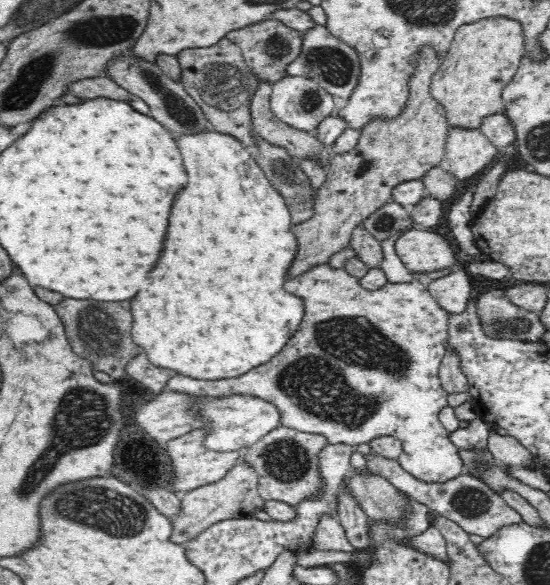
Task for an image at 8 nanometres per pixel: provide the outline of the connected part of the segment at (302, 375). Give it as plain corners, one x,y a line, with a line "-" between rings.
399,234
381,243
383,263
380,268
388,279
383,287
363,289
358,278
342,267
333,269
328,263
315,265
285,283
287,293
301,297
303,319
297,327
299,331
293,333
277,355
240,376
220,380
202,380
175,371
166,383
167,390
193,396
249,394
272,403
278,409
281,426
320,434
333,445
345,444
355,448
377,437
397,439
403,445
400,465
418,480
444,482
463,474
459,448
451,442
449,432
438,416
448,405
448,393
443,389
438,371
447,353
444,341
449,313
429,293
425,284
412,277
396,254
394,241

